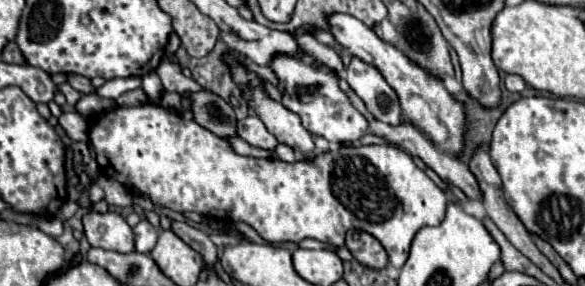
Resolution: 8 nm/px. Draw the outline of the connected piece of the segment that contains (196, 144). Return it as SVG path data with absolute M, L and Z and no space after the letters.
M145 103L137 107L115 107L91 119L89 139L97 155L101 171L125 187L133 187L153 203L173 211L195 211L209 219L243 221L251 225L265 241L317 239L343 247L349 229L371 233L387 251L393 267L403 267L409 257L409 247L415 233L425 225L439 225L445 217L447 195L413 163L411 155L393 145L353 147L341 145L335 151L317 153L315 159L285 163L279 159L255 159L233 151L231 143L199 127L195 121L185 121L181 115L163 109L161 105Z

